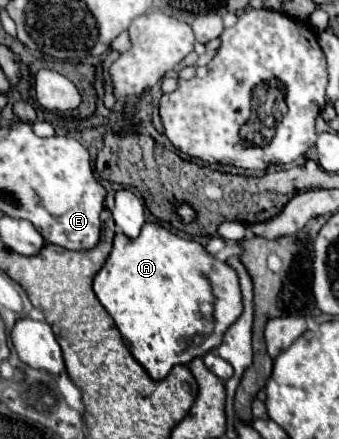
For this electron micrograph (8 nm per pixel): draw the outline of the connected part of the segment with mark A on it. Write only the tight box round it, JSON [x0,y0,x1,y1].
[94,222,242,380]

